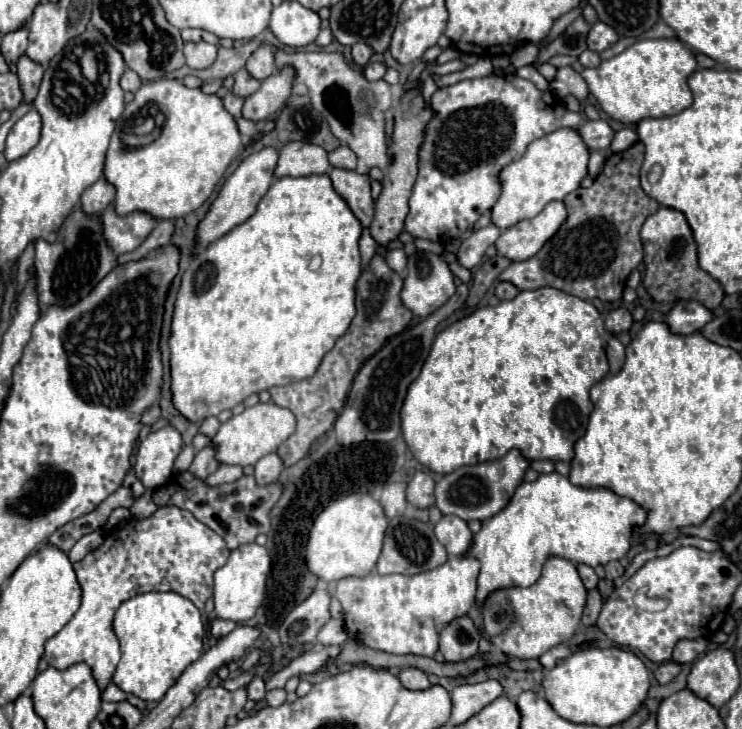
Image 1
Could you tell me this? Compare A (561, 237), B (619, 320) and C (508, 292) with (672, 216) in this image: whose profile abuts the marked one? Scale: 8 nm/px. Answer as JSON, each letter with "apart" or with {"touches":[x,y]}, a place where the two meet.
{"A":{"touches":[640,230]},"B":"apart","C":"apart"}

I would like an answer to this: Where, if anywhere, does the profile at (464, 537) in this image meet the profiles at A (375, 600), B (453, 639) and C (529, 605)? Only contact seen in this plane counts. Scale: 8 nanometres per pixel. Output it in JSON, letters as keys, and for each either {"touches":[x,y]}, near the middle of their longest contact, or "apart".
{"A":{"touches":[456,556]},"B":"apart","C":"apart"}

